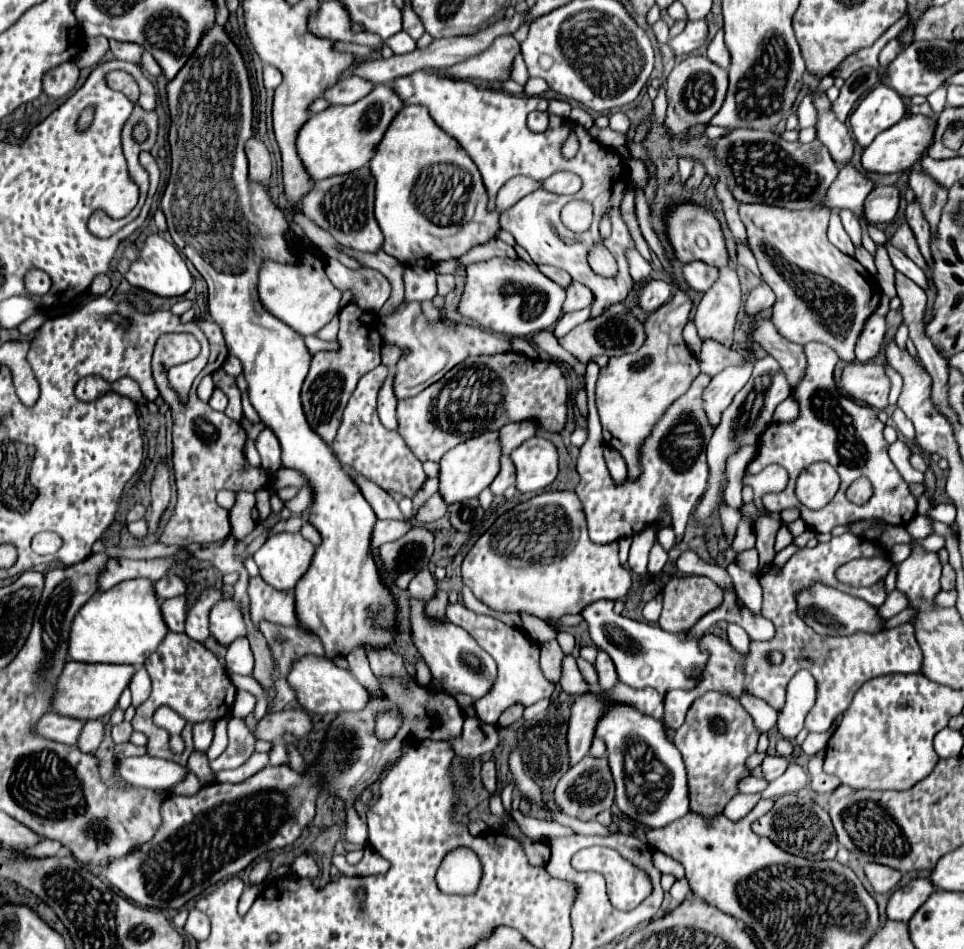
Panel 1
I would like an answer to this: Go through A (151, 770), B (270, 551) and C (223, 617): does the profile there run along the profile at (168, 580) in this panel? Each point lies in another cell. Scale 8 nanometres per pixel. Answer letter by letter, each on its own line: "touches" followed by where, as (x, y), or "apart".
A: apart
B: apart
C: apart

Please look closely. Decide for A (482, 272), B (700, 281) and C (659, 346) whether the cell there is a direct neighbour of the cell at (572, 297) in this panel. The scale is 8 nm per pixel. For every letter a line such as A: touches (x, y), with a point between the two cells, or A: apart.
A: touches (563, 301)
B: apart
C: apart

